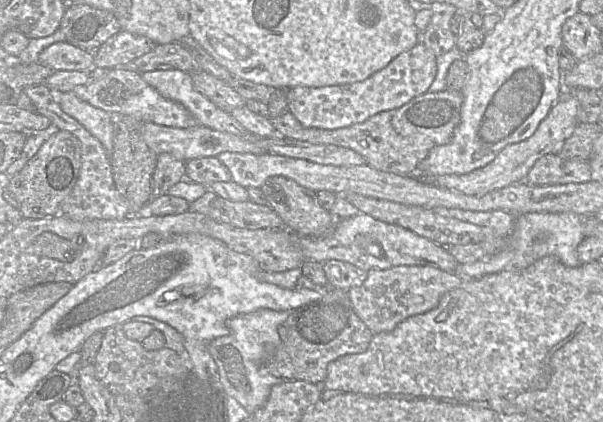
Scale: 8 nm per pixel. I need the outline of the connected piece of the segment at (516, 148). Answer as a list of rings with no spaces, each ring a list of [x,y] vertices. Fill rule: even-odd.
[[[565,90],[562,97],[553,105],[546,118],[539,124],[535,133],[526,140],[504,147],[493,161],[482,168],[467,174],[448,174],[432,179],[424,179],[431,184],[462,192],[469,196],[482,196],[488,192],[522,182],[532,166],[543,156],[556,153],[559,146],[570,136],[579,123],[577,119],[579,103],[575,90]]]

